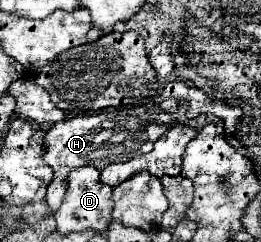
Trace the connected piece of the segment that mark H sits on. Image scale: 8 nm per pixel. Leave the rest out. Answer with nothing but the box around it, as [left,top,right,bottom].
[44,81,242,213]

